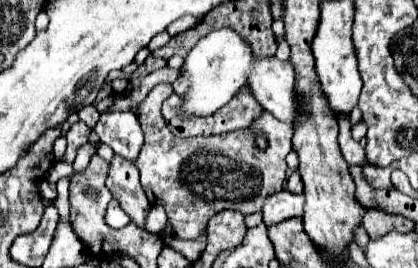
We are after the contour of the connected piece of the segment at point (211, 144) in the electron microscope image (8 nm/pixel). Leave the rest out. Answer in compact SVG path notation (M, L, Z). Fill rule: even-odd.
M160 83L156 85L148 97L138 105L136 113L138 113L138 121L142 125L144 131L144 145L142 151L138 153L138 159L134 161L134 165L140 171L140 183L142 189L148 197L148 201L152 205L162 205L166 215L168 215L168 223L174 229L174 235L180 239L196 239L204 233L208 221L212 215L216 215L218 211L240 211L242 215L250 215L262 209L262 203L268 195L282 191L284 179L286 179L286 155L290 153L290 139L292 139L292 125L290 123L282 123L278 119L274 119L274 115L270 113L262 113L262 117L248 127L246 131L232 131L232 133L222 133L222 135L214 135L214 137L176 137L168 131L164 117L160 113L162 101L170 97L172 89L168 83ZM254 131L264 131L268 135L268 149L260 151L254 143Z

